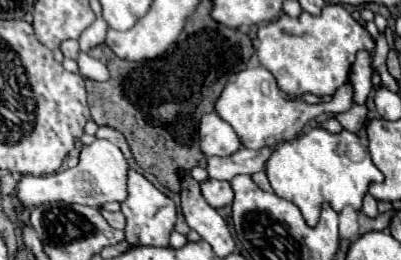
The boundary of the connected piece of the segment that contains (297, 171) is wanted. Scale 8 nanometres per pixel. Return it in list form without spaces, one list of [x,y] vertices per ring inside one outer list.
[[[309,128],[307,132],[297,134],[293,140],[279,142],[265,162],[265,172],[273,192],[295,202],[309,226],[319,222],[323,202],[329,202],[337,212],[341,212],[341,208],[347,204],[361,210],[361,200],[367,192],[367,186],[371,182],[383,180],[383,174],[371,162],[371,156],[359,142],[357,134],[349,130],[331,134],[323,128]]]

